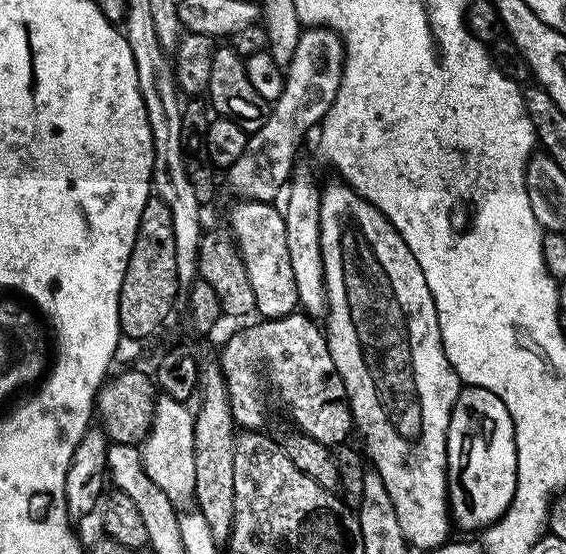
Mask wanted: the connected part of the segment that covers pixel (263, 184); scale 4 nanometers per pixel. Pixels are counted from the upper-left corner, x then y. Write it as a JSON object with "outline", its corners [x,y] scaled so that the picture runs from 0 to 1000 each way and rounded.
{"outline":[[[569,49],[537,51],[532,70],[525,78],[525,92],[518,92],[518,106],[504,121],[504,144],[496,171],[479,190],[479,206],[468,215],[468,222],[456,236],[438,245],[433,258],[433,273],[398,309],[401,334],[417,350],[417,357],[431,363],[484,365],[486,354],[505,343],[525,296],[521,273],[528,258],[528,245],[541,233],[549,233],[565,224],[571,209],[583,200],[585,190],[595,179],[595,157],[602,157],[606,141],[606,74],[585,52]]]}

